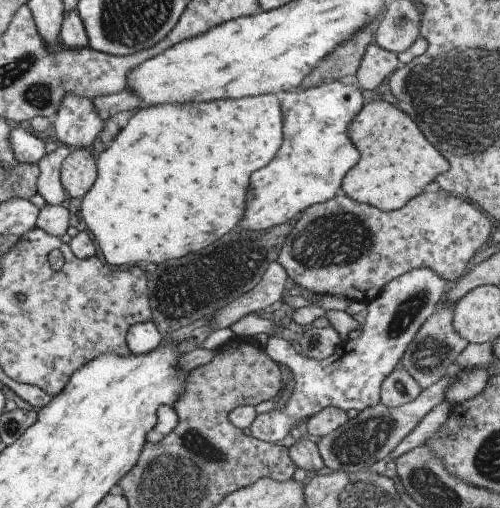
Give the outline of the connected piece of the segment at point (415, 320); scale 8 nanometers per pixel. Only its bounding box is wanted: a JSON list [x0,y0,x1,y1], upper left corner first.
[249,267,450,443]

